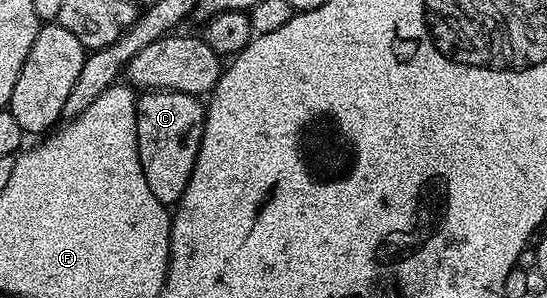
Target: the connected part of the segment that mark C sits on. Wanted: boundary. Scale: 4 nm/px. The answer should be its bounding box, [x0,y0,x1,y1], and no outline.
[136,90,206,206]

